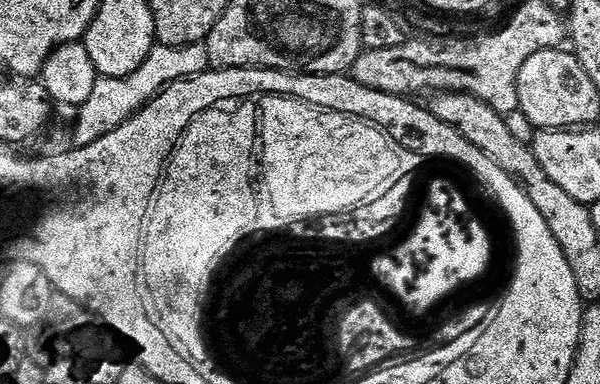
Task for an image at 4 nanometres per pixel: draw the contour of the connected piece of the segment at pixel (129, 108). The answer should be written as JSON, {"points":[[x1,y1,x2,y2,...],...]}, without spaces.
{"points":[[203,43,200,45,184,45,183,47,154,45,153,50,143,60,142,66,138,70,132,71,126,77,111,78,98,76,95,87,91,90,91,99,87,99,87,103,83,103,76,110,77,122,73,125,72,144,77,147,90,145,95,143,95,139,103,139,103,135,111,135,111,131,115,131,115,127,123,127,123,123,127,123,127,119,135,116,138,111,145,107,148,101,154,101,168,85,188,77,198,77,201,73,208,73,210,68,207,47]]}

